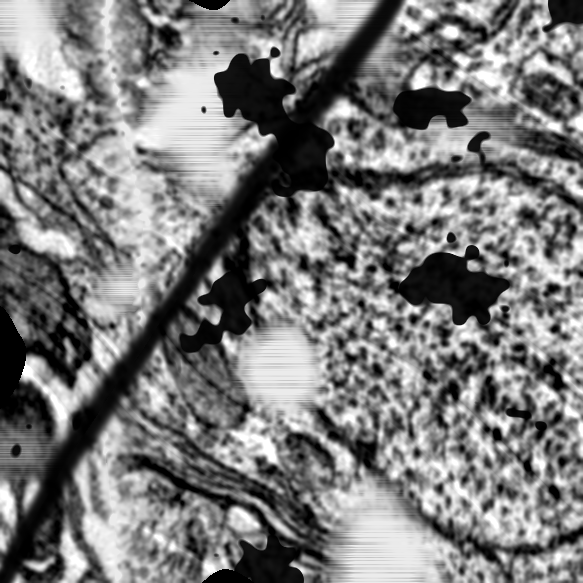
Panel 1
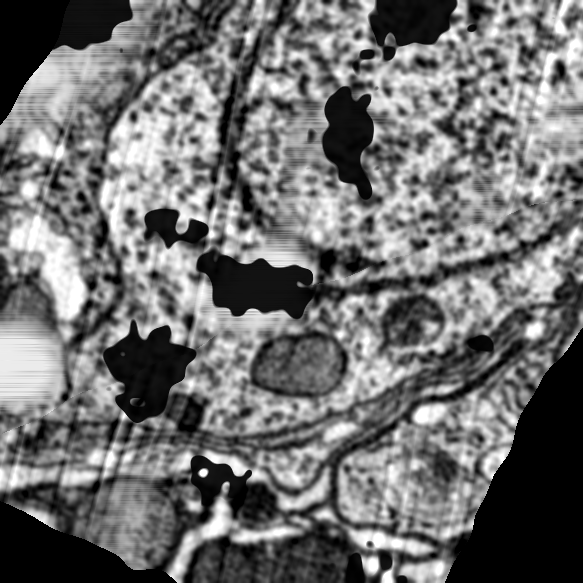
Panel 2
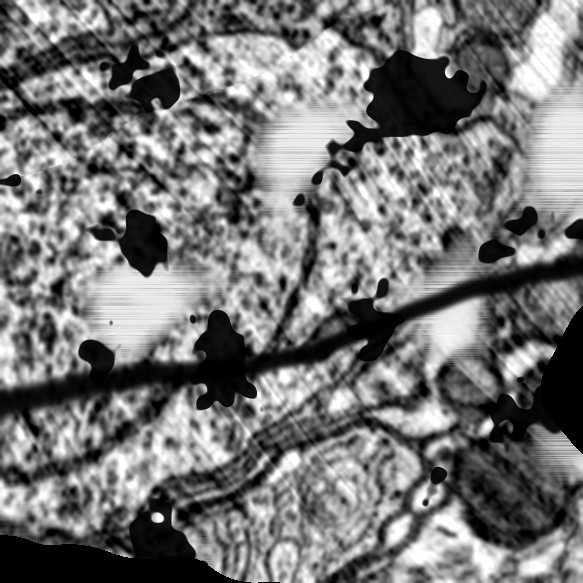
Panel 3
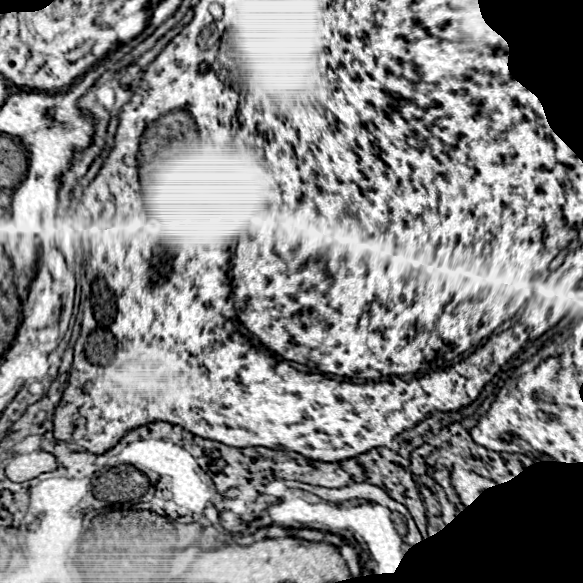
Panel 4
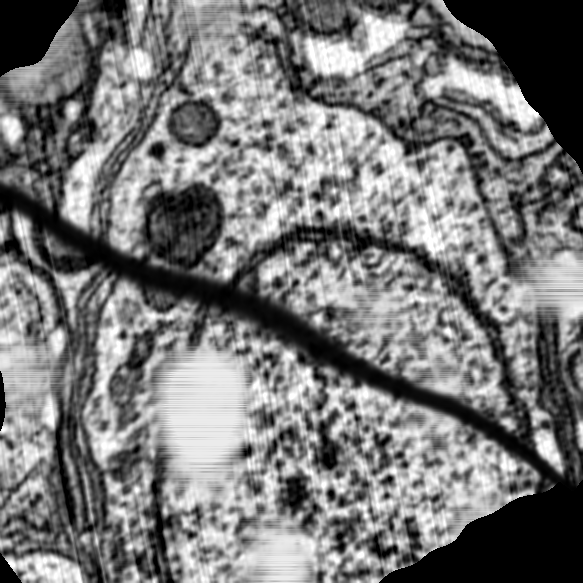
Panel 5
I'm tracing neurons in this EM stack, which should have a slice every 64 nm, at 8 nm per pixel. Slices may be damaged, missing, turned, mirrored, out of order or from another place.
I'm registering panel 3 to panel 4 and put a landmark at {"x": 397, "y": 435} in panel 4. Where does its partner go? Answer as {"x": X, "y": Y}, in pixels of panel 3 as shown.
{"x": 181, "y": 40}

